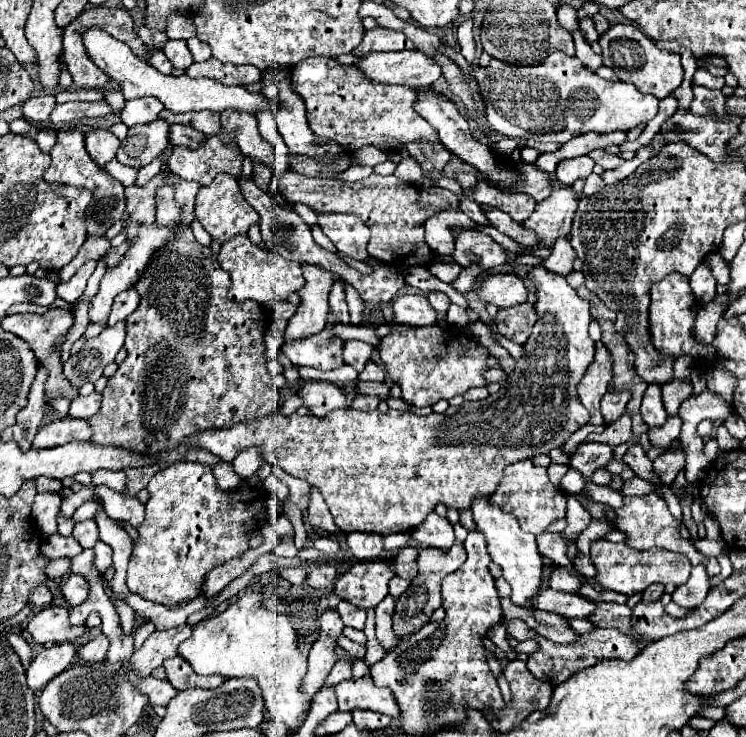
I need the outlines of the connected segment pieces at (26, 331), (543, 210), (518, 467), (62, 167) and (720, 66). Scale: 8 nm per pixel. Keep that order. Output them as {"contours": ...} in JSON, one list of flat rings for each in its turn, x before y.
{"contours":[[[51,309,45,315,37,315,37,313,17,313,17,315,7,315,1,319,1,325,5,331,11,331,13,335,21,337,23,341,29,343,29,347,35,351,35,357,39,361,45,361,45,365,49,365,49,381,47,381,47,401,51,401,57,395,65,395,69,399,75,399,79,393,77,389,69,387,69,381,65,381,63,371,61,371,61,359,59,359,59,351,53,349,53,341,57,341,57,337,63,337,71,325,73,325,73,317,69,317,69,311,65,309]],[[573,187,555,189,547,201,535,205,535,211,525,221,525,229,533,229,541,237,541,245,551,247,557,237,569,235,571,219,581,197]],[[519,461,507,465,503,471,503,479,497,491,491,495,493,505,501,505,507,513,513,513,527,533,543,533,553,521,566,516,567,496,559,489,551,489,547,481,547,469,537,467,531,461]],[[59,129,57,131,57,143,51,149,51,165,43,173,45,181,53,183,63,183,63,185,75,185,75,187,85,187,93,193,93,199,87,209,87,235,105,235,105,231,121,219,123,209,125,209,125,195,123,195,123,185,115,181,107,171,103,171,87,153,83,133,77,129]],[[705,55,705,57,699,57,699,67,707,69,711,75,727,75,729,73,729,67,727,67,727,61,725,57,719,57,719,55]]]}

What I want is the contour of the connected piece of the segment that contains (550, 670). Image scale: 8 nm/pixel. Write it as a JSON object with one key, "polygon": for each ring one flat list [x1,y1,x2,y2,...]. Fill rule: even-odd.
{"polygon":[[509,621,507,623,507,633,511,637,515,637,517,641,525,641,525,639,535,639,539,643,539,649,535,653,529,655,527,661,527,669,539,679,549,683,551,687,561,685,563,681,567,681,571,675,597,665,597,661,605,661,605,659,623,659,629,661,637,655,637,645,631,637,625,637,625,633,617,633,617,629,595,629,591,633,579,635,579,639,573,645,557,645,553,641,547,641,545,637,533,633,533,629,529,629,529,625,525,625,525,621]]}

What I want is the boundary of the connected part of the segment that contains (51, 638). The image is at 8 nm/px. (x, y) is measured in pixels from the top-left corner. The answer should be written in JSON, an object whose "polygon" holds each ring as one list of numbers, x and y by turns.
{"polygon":[[47,607,29,621,27,631,39,645,75,643,85,635,87,625,71,625,67,617,69,611,65,607]]}

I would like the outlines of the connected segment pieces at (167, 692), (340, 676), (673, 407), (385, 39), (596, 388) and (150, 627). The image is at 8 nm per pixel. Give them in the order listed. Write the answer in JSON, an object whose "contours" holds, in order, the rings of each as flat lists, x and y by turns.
{"contours":[[[133,671,127,673,127,677,137,685,137,689,149,697,151,705,165,705,177,695,177,689,173,685,169,685,169,681,159,681,155,677,147,677,147,679,139,679]],[[341,659,341,661,335,665,335,669,329,673,329,681,325,681,325,685,335,687,339,681,351,679,351,677,353,677,351,669,353,669,353,663,351,663,351,661,343,661,343,659]],[[673,379,663,385,663,403,669,415,677,413,681,403,693,393,691,379]],[[375,27,363,33,363,41,353,51,353,55,367,55,371,51,403,51,403,49,415,49,415,45,399,31,391,31,385,27]],[[597,341,597,353,595,361,589,367,589,373,583,377,577,393,579,401,589,409,591,413,591,425,603,425,603,415,599,411,601,397,609,391,609,385,613,383,613,359,607,351,607,347]],[[145,621,145,623,141,623,141,625,135,629,135,633,133,633,133,637,135,637,135,651,141,649,141,645,145,643,145,639,147,639,153,631,155,631,155,625,153,625,151,621]]]}

